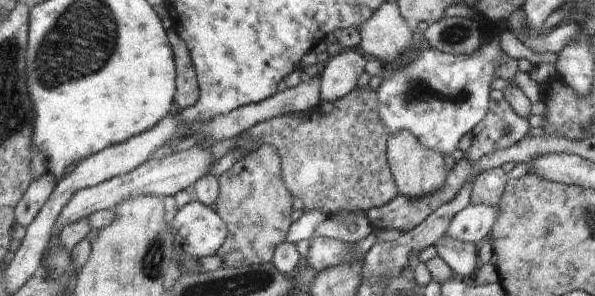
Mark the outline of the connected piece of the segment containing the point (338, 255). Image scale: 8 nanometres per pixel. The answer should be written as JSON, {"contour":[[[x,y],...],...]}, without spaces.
{"contour":[[[372,232],[352,246],[346,240],[339,241],[330,237],[314,237],[310,241],[308,254],[305,256],[306,262],[319,273],[338,263],[364,258],[370,247],[374,246],[376,237]]]}

